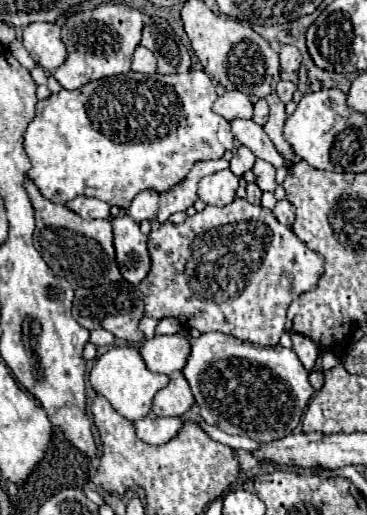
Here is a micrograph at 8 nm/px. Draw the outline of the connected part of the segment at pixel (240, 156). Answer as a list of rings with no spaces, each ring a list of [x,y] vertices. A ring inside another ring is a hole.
[[[240,146],[240,148],[236,148],[236,152],[230,160],[230,170],[236,176],[242,176],[246,170],[252,170],[254,162],[256,162],[256,156],[252,154],[252,150],[248,150],[246,146]]]

